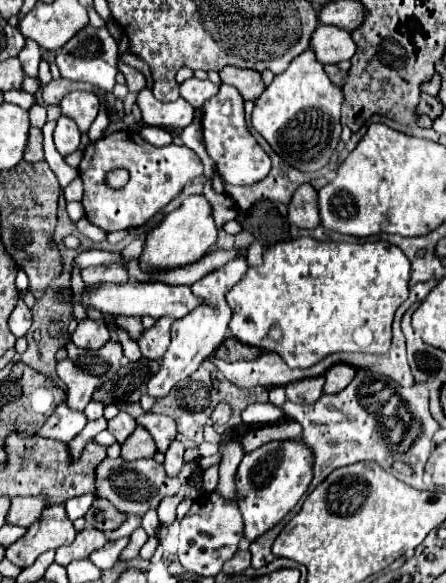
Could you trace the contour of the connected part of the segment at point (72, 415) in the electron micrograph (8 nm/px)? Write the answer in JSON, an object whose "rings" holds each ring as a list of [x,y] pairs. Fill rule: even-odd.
{"rings":[[[60,404],[36,434],[58,442],[70,442],[86,426],[86,422],[88,420],[82,412],[74,412],[66,404]]]}

